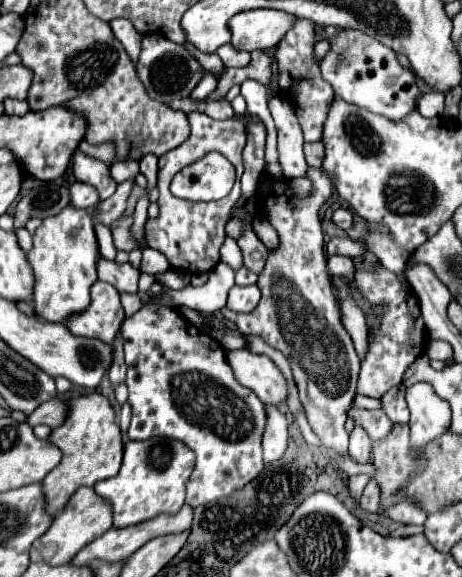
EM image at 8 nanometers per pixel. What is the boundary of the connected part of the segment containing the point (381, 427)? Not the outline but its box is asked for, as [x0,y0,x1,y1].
[348,407,392,441]

